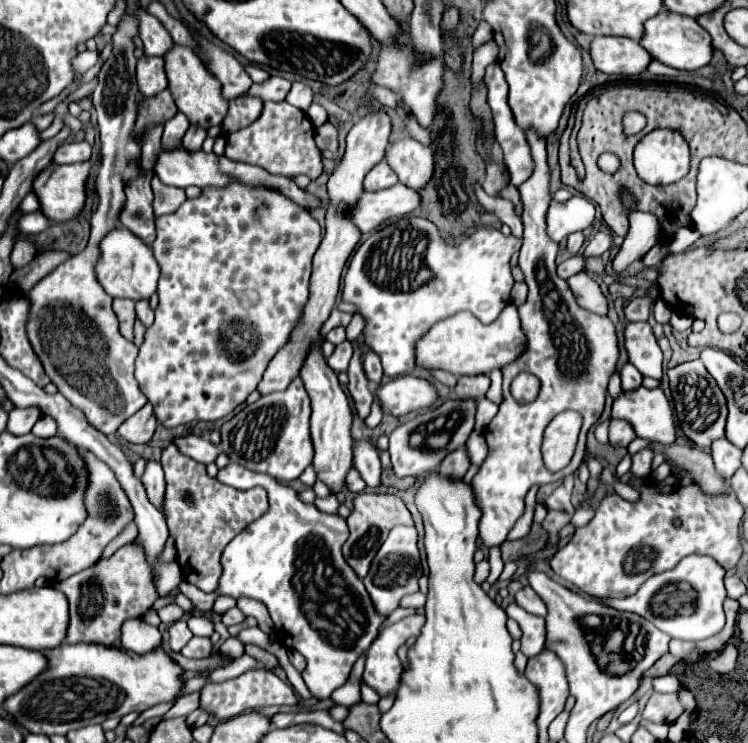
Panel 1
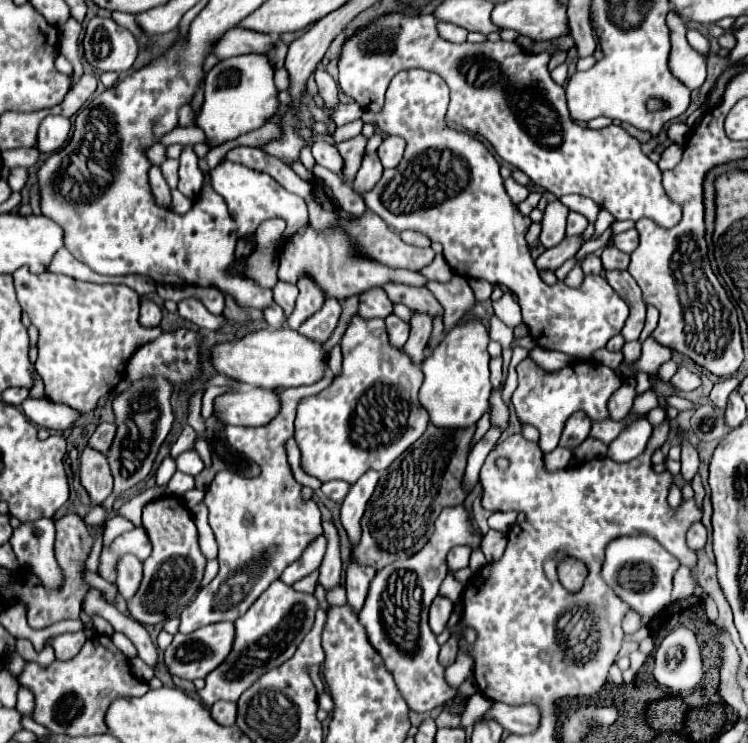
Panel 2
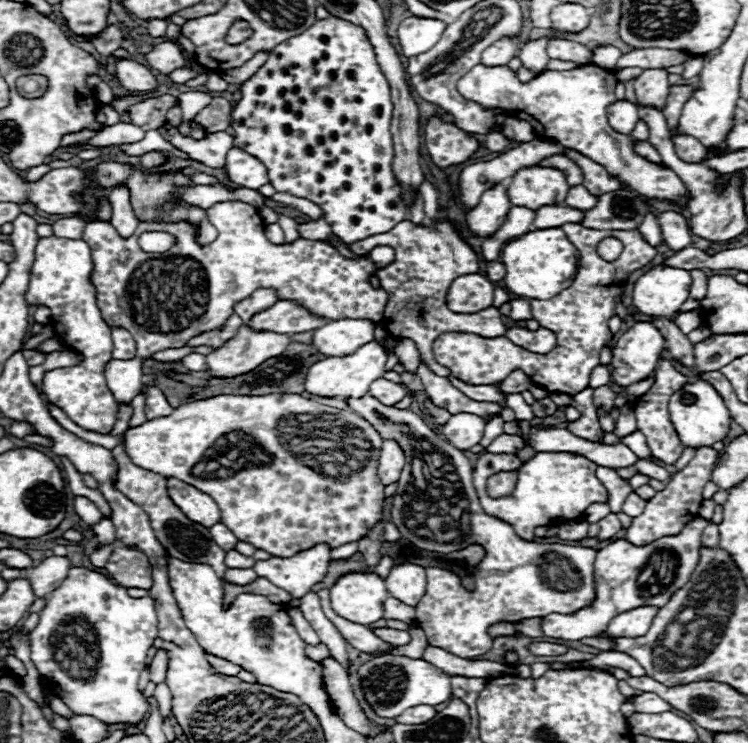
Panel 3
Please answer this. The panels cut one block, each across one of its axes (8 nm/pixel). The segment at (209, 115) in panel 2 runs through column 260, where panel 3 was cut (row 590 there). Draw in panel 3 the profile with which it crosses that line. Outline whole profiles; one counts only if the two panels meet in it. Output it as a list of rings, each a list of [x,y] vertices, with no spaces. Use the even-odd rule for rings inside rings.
[[[70,568],[68,578],[52,592],[40,622],[30,634],[30,658],[48,680],[48,688],[74,714],[94,716],[106,724],[138,724],[148,712],[146,696],[138,690],[140,672],[146,666],[146,652],[158,638],[158,618],[150,596],[130,598],[124,586],[90,568]]]

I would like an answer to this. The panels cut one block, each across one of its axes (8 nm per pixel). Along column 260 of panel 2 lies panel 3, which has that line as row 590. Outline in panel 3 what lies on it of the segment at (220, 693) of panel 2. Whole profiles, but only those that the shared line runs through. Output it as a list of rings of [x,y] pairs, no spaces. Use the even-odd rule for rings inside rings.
[[[696,516],[692,518],[678,536],[660,538],[648,546],[634,546],[626,540],[612,540],[608,546],[600,548],[594,560],[594,592],[596,598],[590,606],[574,614],[548,614],[542,618],[542,632],[550,638],[564,640],[582,640],[600,636],[608,622],[632,608],[638,606],[664,606],[670,596],[682,588],[696,562],[700,548],[700,534],[706,528],[708,520]]]

